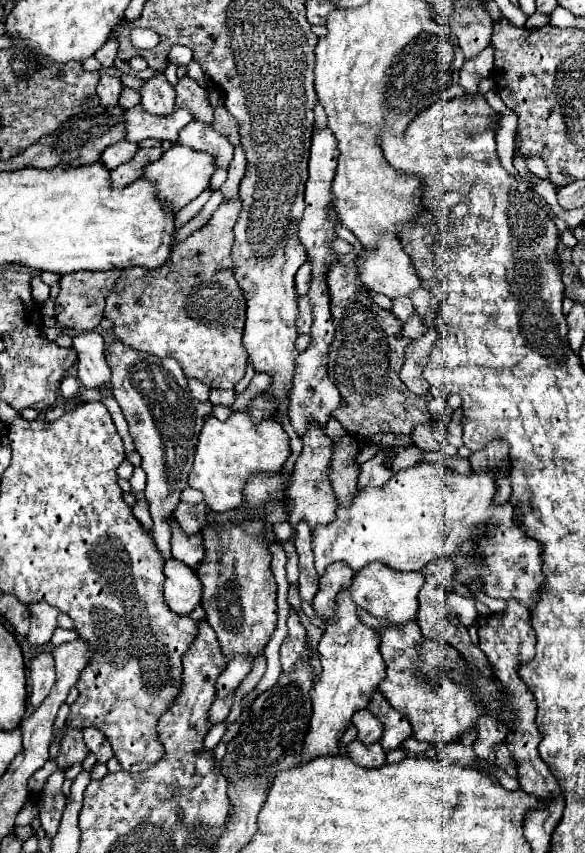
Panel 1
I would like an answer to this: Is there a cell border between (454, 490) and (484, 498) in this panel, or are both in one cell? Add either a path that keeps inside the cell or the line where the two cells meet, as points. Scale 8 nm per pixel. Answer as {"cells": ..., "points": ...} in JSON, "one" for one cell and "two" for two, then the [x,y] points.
{"cells":"one","points":[[468,487]]}

